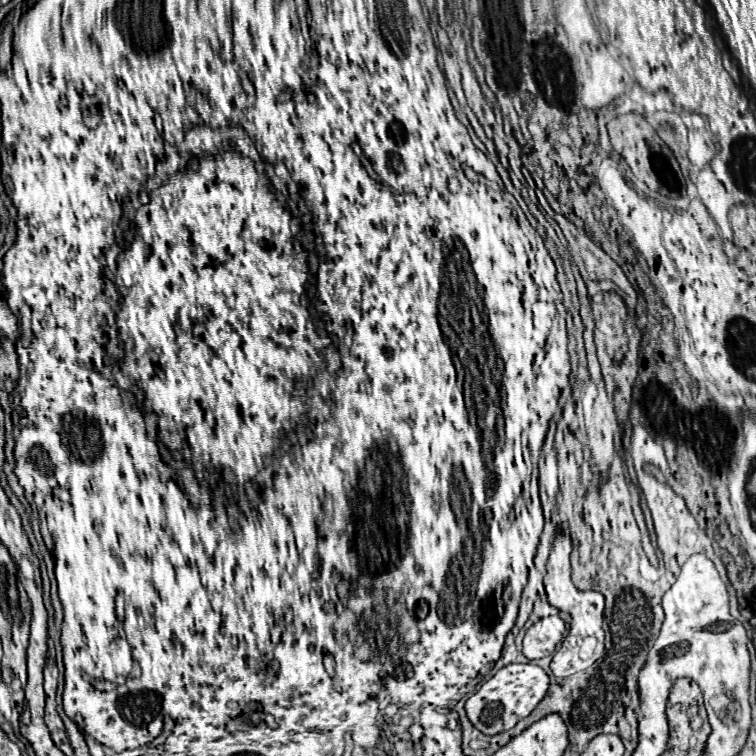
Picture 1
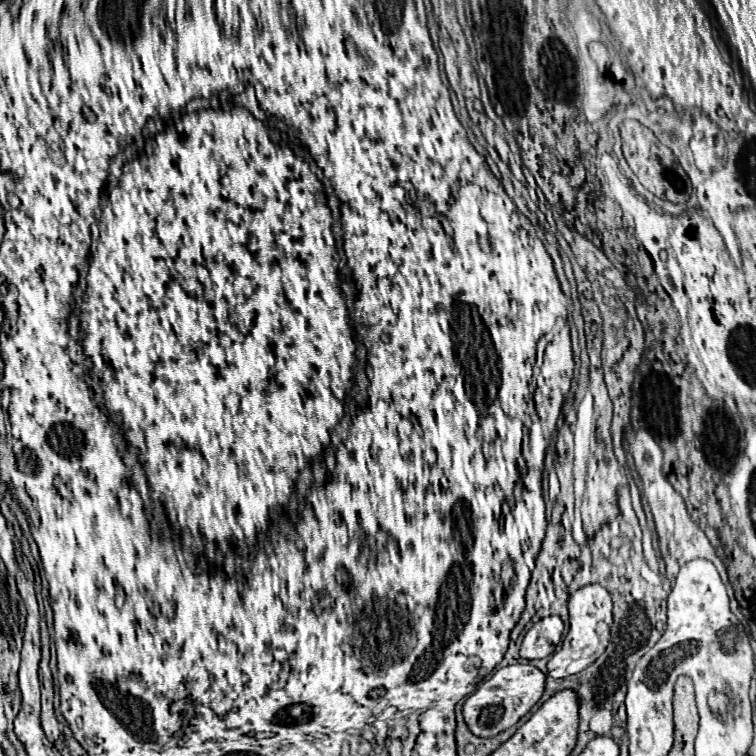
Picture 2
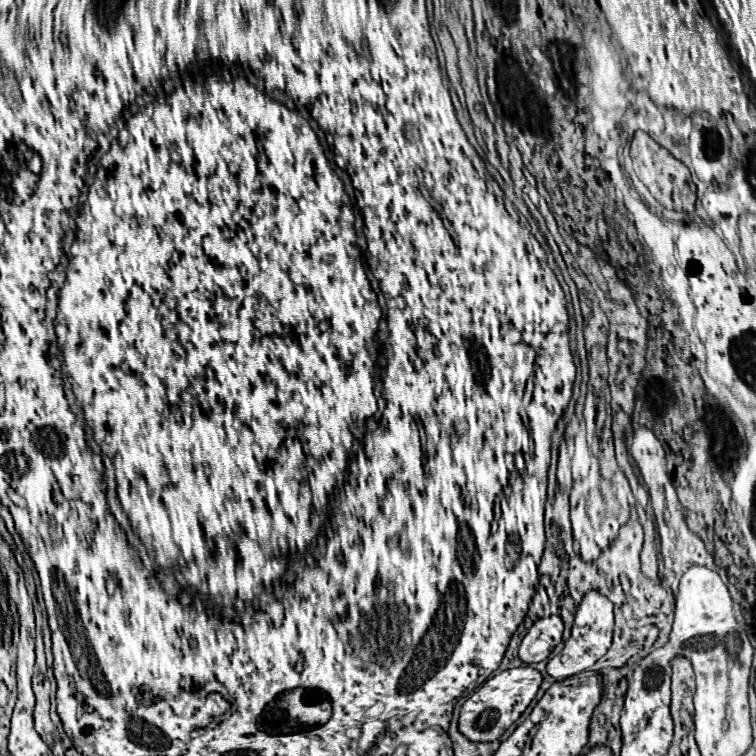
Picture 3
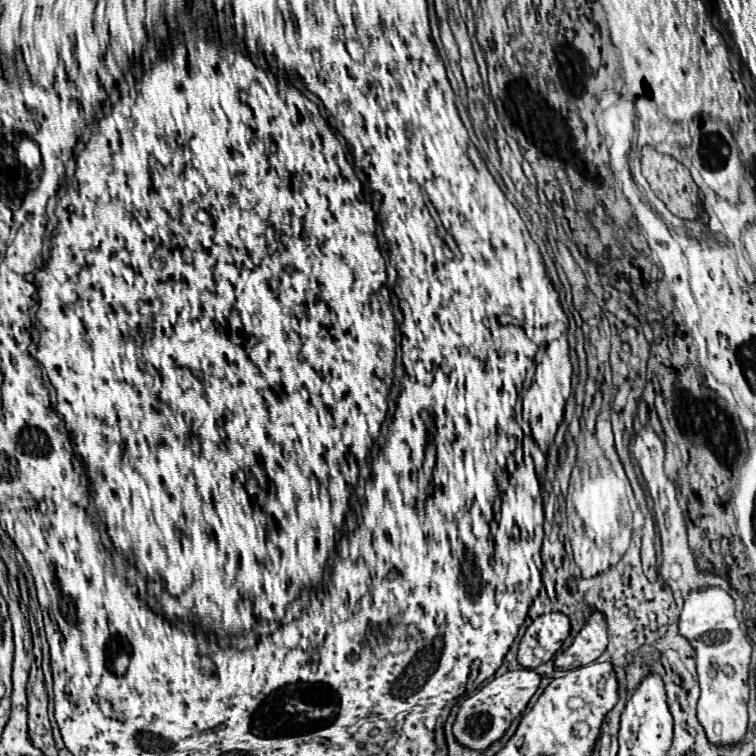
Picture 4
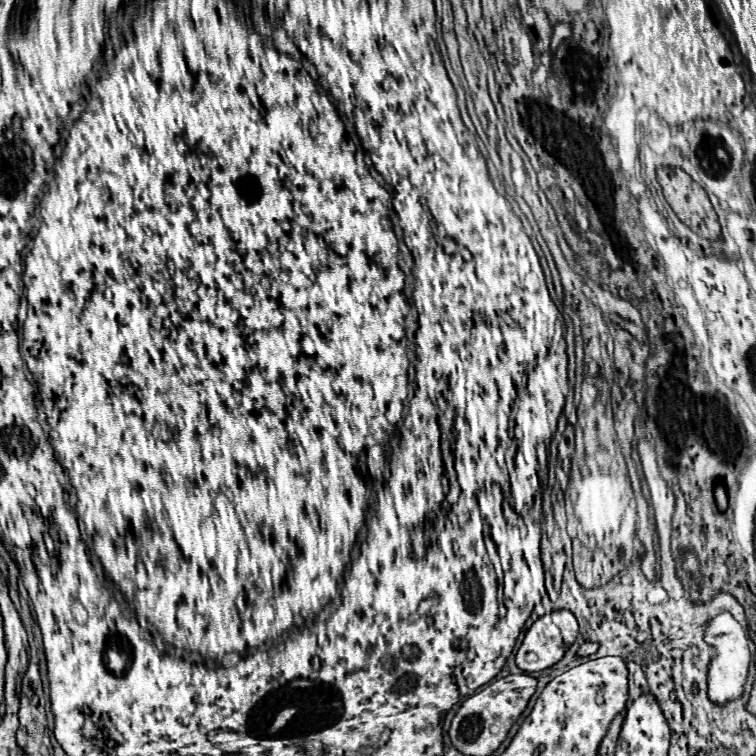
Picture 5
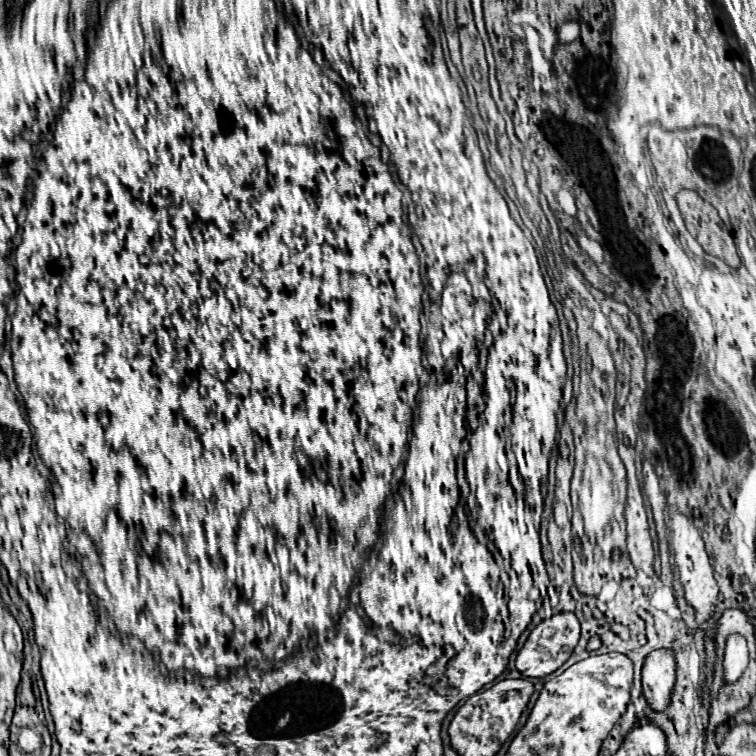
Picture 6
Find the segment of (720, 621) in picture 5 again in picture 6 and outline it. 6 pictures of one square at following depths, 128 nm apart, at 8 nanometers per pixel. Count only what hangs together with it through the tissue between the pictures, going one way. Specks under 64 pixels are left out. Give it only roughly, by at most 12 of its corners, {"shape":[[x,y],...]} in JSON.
{"shape":[[740,634],[728,636],[724,670],[734,682],[749,663],[747,642]]}

